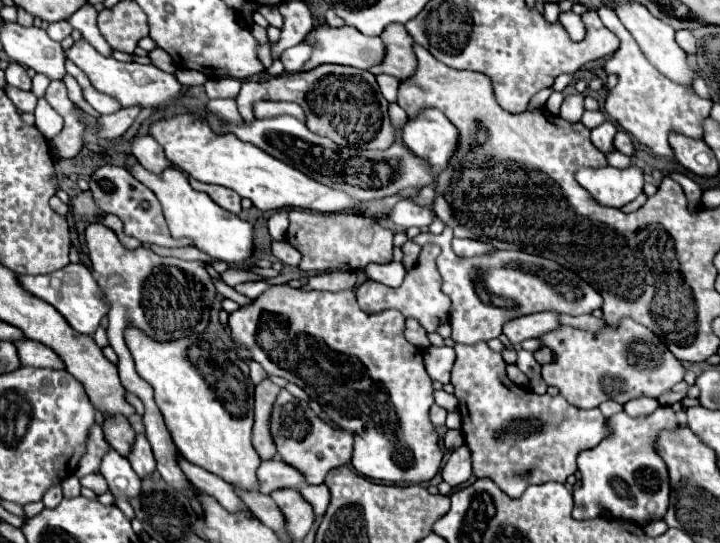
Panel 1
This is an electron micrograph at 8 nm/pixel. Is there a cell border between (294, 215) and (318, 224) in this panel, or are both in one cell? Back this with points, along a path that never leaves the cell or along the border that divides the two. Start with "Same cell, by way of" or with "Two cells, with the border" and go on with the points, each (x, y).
Same cell, by way of (306, 217)

